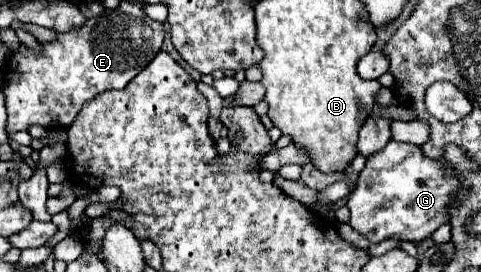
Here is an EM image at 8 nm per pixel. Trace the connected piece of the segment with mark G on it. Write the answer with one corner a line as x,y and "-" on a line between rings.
391,139
385,149
367,159
367,165
359,173
357,189
347,201
351,209
349,223
371,243
385,239
421,243
449,221
449,207
455,201
453,197
459,195
459,189
459,175
445,169
439,159
425,157
417,145

